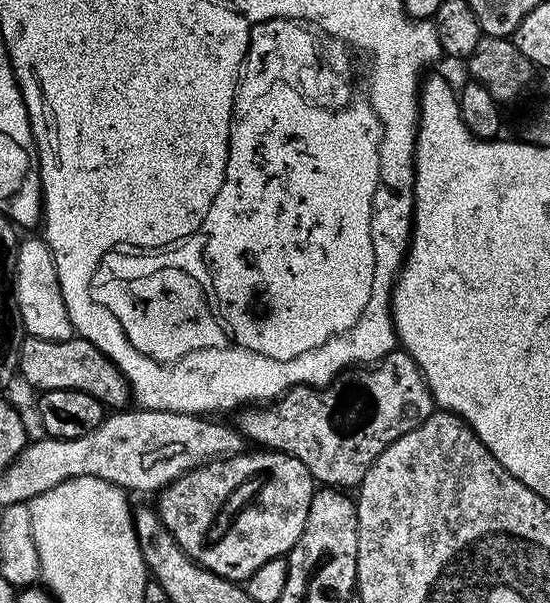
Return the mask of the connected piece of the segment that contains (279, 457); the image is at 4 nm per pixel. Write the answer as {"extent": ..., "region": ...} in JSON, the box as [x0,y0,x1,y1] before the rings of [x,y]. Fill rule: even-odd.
{"extent":[155,449,315,581],"region":[[[249,449],[240,455],[232,455],[229,459],[214,459],[212,463],[204,463],[201,467],[196,467],[194,471],[180,475],[175,482],[161,488],[156,496],[156,499],[158,499],[157,503],[155,502],[155,510],[157,516],[163,521],[163,525],[167,525],[171,537],[183,549],[183,553],[191,556],[200,567],[205,567],[211,573],[215,573],[224,579],[244,581],[251,577],[251,573],[255,573],[255,569],[259,569],[259,565],[267,565],[267,561],[288,556],[289,551],[299,541],[299,537],[303,533],[303,525],[307,525],[307,509],[311,509],[314,490],[315,481],[311,477],[307,465],[303,465],[303,461],[299,461],[299,457],[291,457],[282,451]],[[260,475],[269,475],[269,480],[263,487],[261,487]]]}

